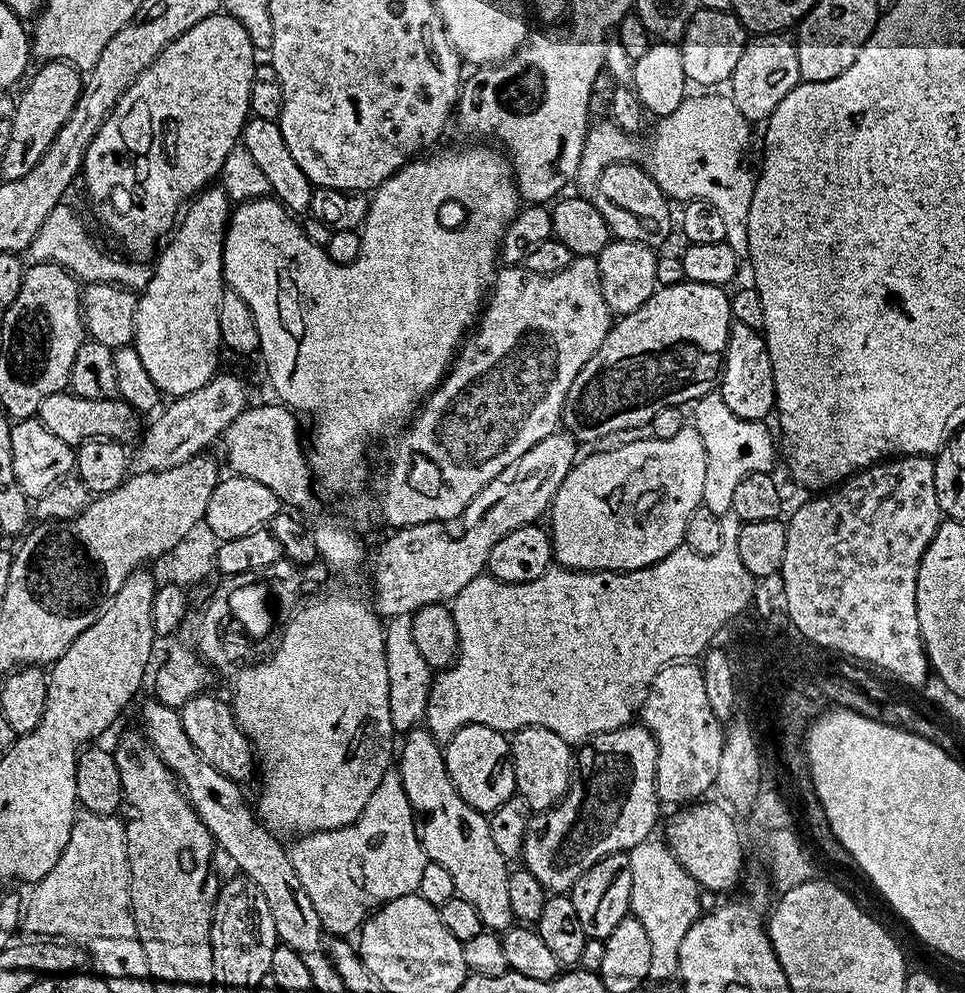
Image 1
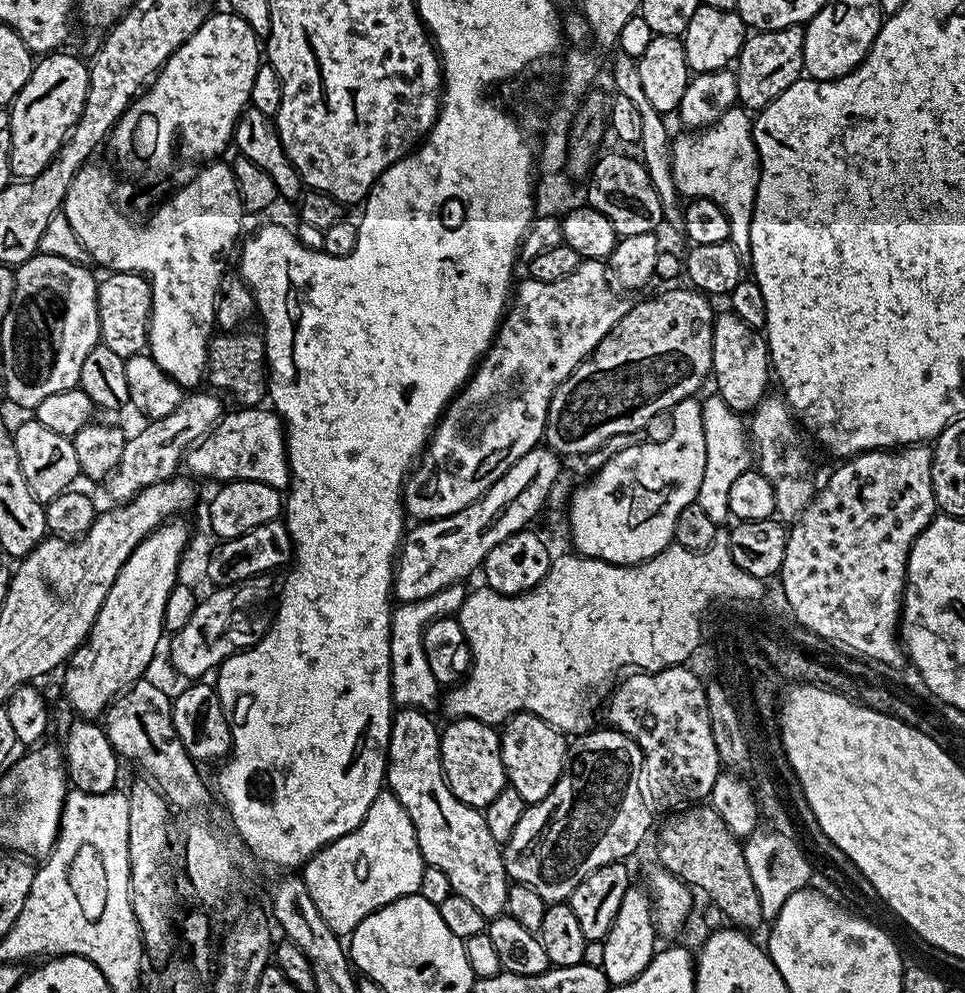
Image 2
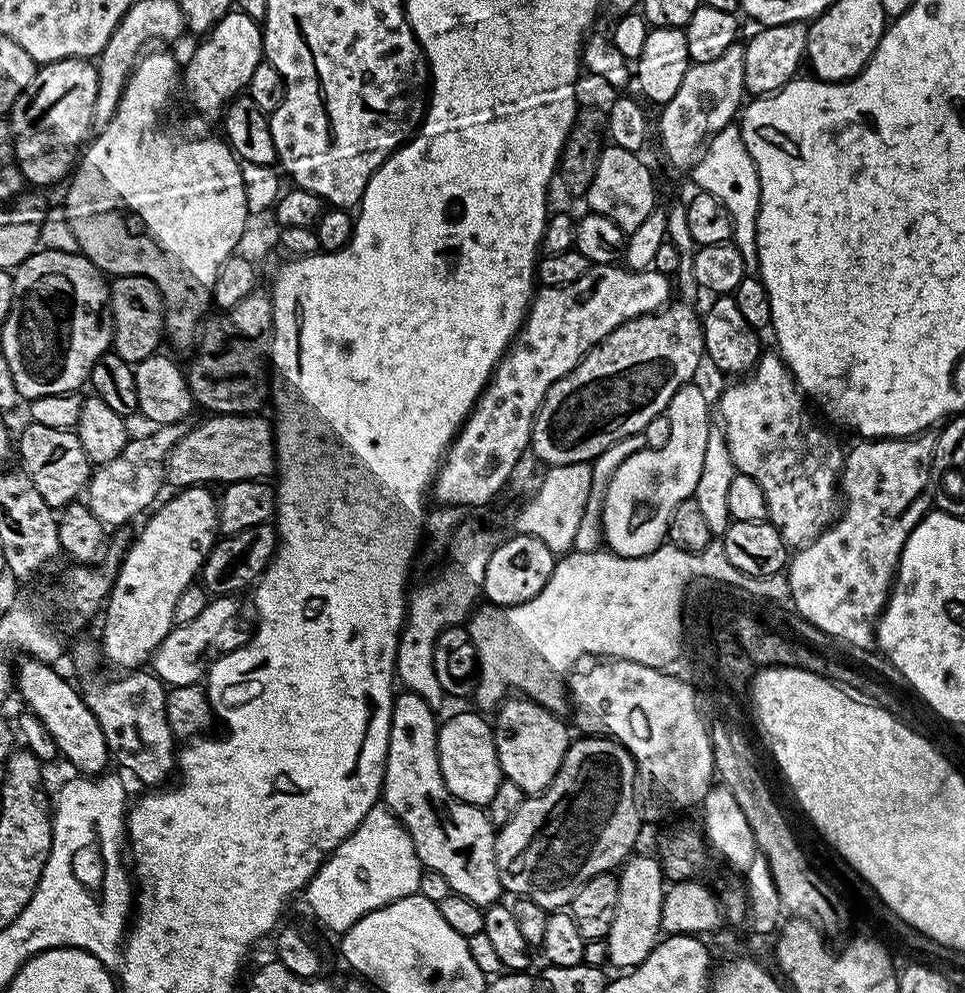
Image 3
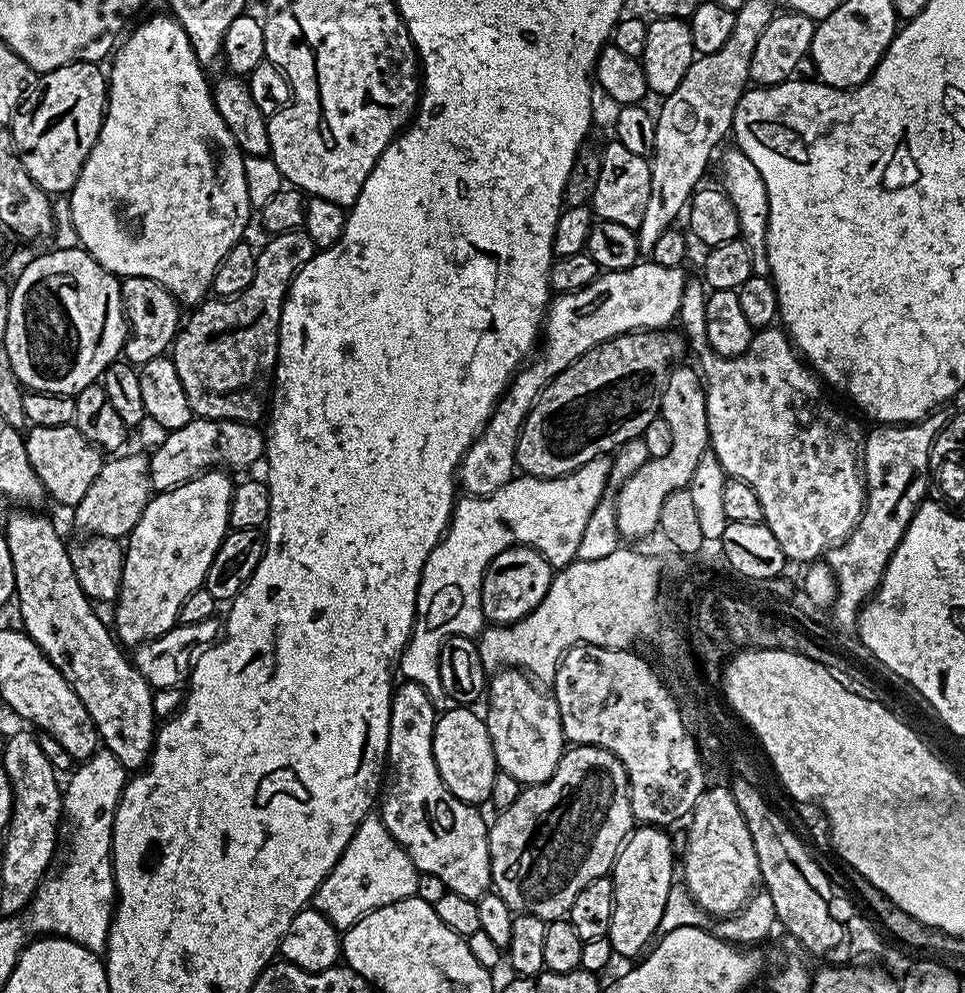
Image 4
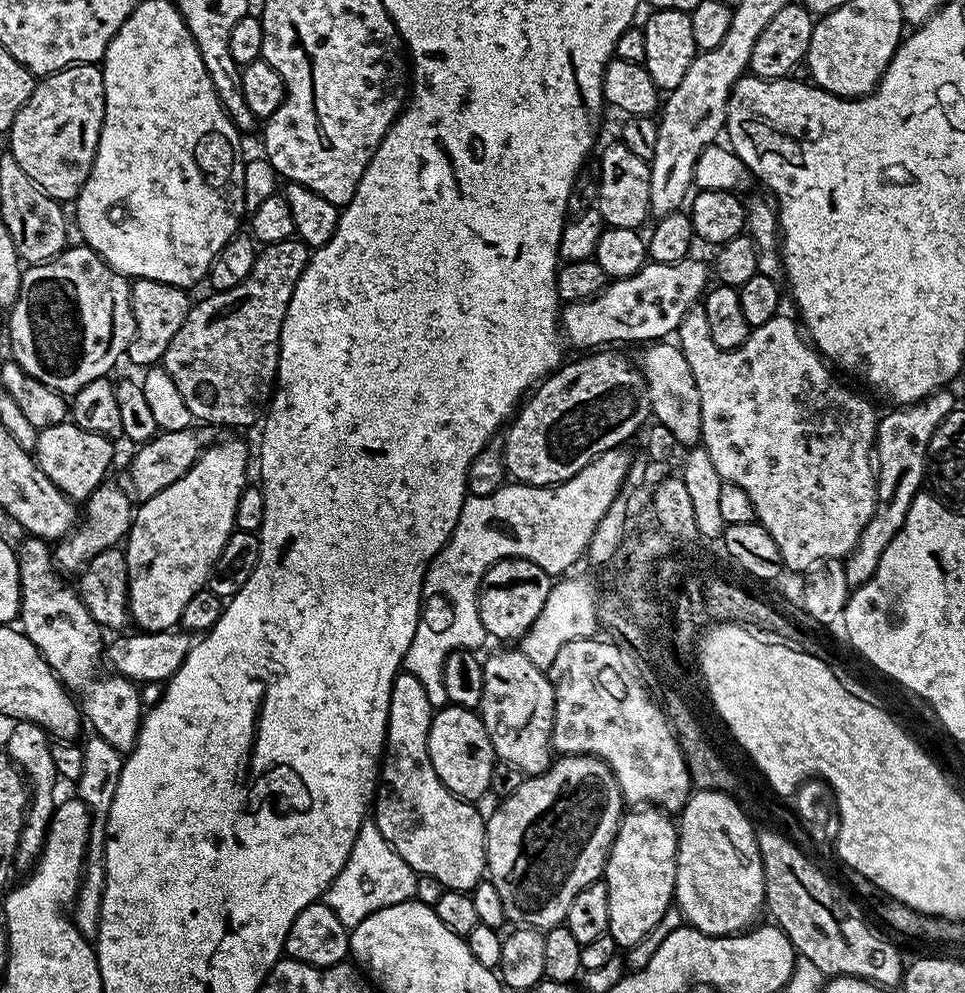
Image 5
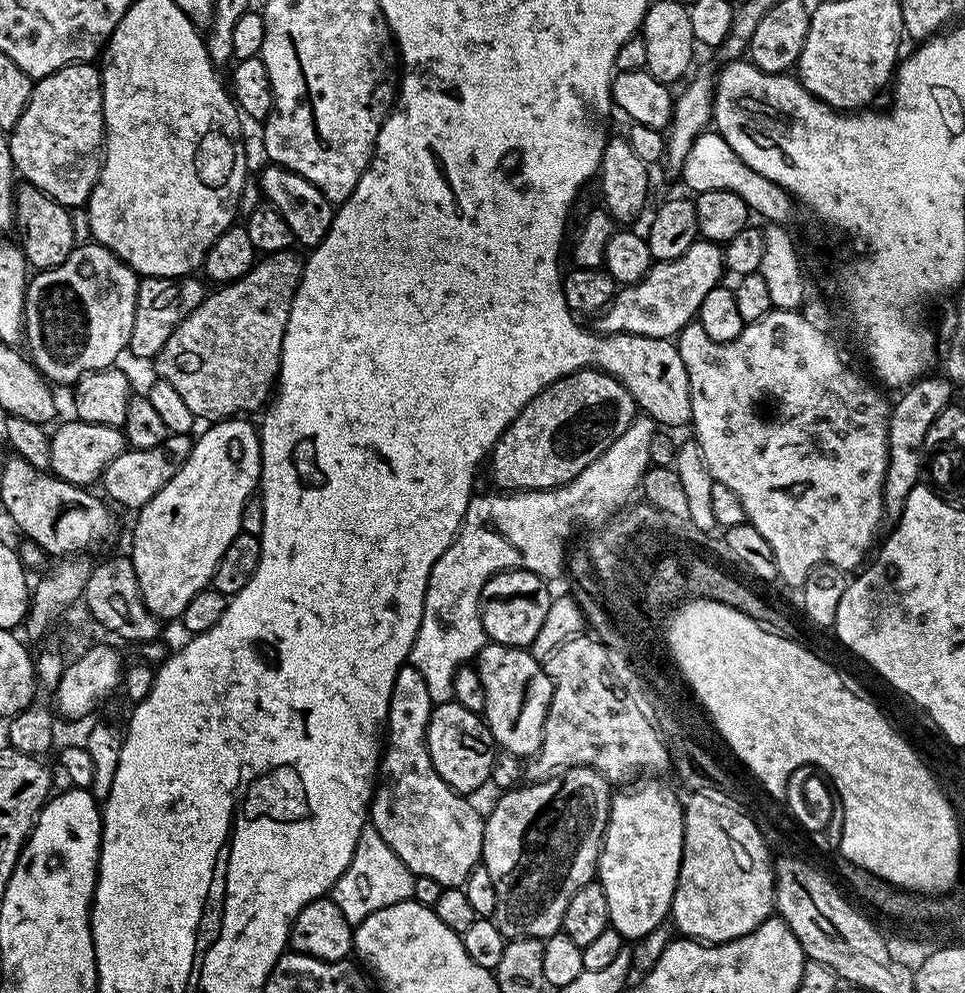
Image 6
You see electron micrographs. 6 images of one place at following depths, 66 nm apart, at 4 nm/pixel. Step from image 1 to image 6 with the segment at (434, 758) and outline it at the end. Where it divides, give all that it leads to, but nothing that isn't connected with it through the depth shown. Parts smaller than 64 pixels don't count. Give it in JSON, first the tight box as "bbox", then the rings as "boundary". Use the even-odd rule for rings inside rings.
{"bbox":[370,666,484,888],"boundary":[[[411,666],[398,670],[394,678],[394,686],[390,690],[388,718],[386,721],[386,743],[380,757],[378,783],[372,794],[370,805],[370,824],[402,858],[402,862],[412,871],[413,877],[425,876],[434,878],[434,882],[446,888],[459,888],[468,880],[475,868],[481,863],[484,854],[484,821],[483,815],[476,813],[467,795],[455,792],[434,770],[434,762],[428,749],[428,723],[433,710],[430,690],[426,690],[426,681],[422,674]]]}

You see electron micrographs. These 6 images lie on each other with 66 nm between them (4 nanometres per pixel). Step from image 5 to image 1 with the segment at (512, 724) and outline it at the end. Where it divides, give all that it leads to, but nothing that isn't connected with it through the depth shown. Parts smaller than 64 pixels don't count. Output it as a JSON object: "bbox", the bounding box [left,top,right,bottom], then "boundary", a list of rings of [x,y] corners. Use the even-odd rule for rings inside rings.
{"bbox":[511,728,574,813],"boundary":[[[520,728],[511,737],[512,765],[518,795],[530,802],[533,813],[555,808],[568,793],[568,781],[574,771],[574,752],[569,741],[558,738],[554,730],[545,728]]]}

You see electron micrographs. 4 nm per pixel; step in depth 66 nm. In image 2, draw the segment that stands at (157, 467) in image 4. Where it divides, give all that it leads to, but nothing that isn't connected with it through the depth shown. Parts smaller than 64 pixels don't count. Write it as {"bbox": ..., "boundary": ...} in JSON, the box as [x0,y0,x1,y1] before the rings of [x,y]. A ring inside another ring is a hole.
{"bbox":[183,406,288,489],"boundary":[[[240,406],[235,410],[221,416],[216,427],[189,448],[183,467],[188,467],[193,477],[201,476],[204,480],[253,480],[271,488],[287,489],[288,441],[280,417],[264,406]]]}

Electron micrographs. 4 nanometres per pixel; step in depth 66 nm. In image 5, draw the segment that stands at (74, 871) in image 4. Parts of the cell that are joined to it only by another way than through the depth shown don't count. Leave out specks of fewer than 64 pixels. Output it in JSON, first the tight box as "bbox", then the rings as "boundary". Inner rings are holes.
{"bbox":[74,735,124,938],"boundary":[[[89,735],[88,741],[83,741],[84,758],[82,762],[82,774],[75,781],[75,795],[81,800],[92,814],[92,832],[88,835],[87,864],[82,873],[80,892],[76,895],[74,909],[74,923],[81,934],[89,938],[95,937],[100,929],[100,903],[104,897],[104,865],[101,863],[104,854],[104,842],[106,826],[110,822],[112,811],[110,802],[114,798],[114,790],[118,790],[118,774],[122,774],[124,756],[110,742],[106,742],[101,736]]]}

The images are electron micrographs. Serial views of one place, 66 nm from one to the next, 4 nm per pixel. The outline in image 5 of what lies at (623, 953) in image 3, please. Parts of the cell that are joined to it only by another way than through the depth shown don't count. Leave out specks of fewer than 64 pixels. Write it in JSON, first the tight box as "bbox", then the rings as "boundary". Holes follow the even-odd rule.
{"bbox":[602,806,678,950],"boundary":[[[651,806],[629,811],[620,821],[620,829],[616,832],[608,861],[604,864],[602,879],[610,894],[610,922],[607,935],[612,936],[621,949],[627,950],[642,942],[658,926],[668,908],[673,907],[676,895],[677,835],[678,828],[673,817]]]}

